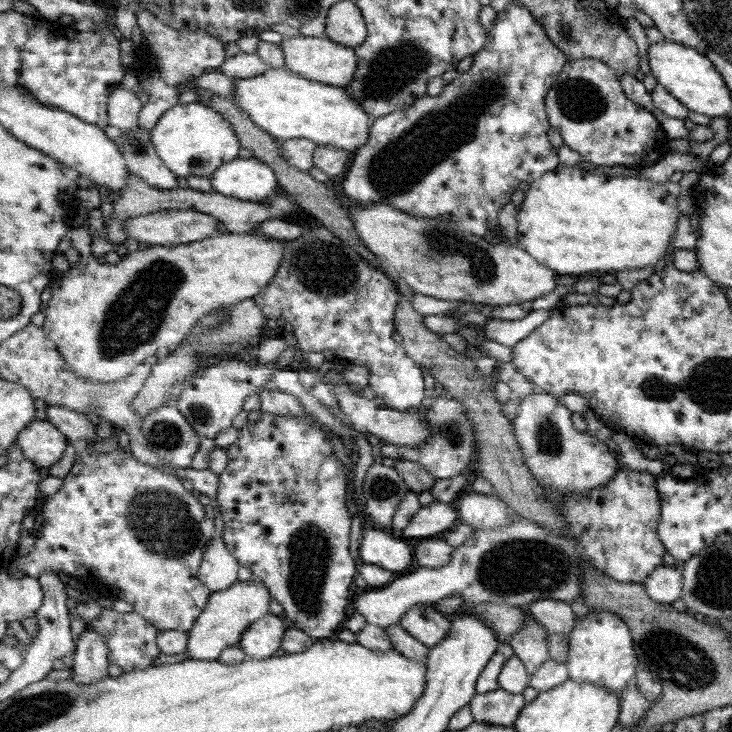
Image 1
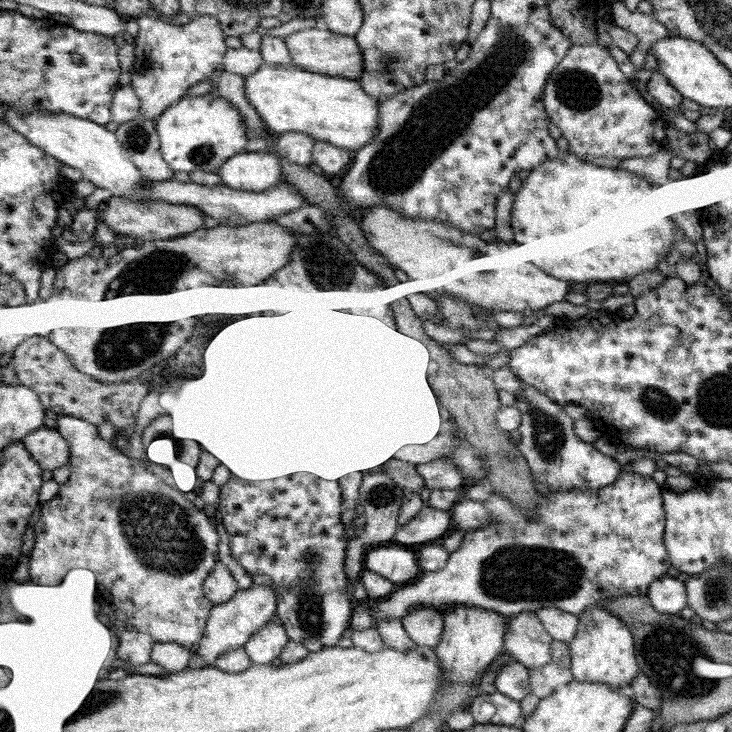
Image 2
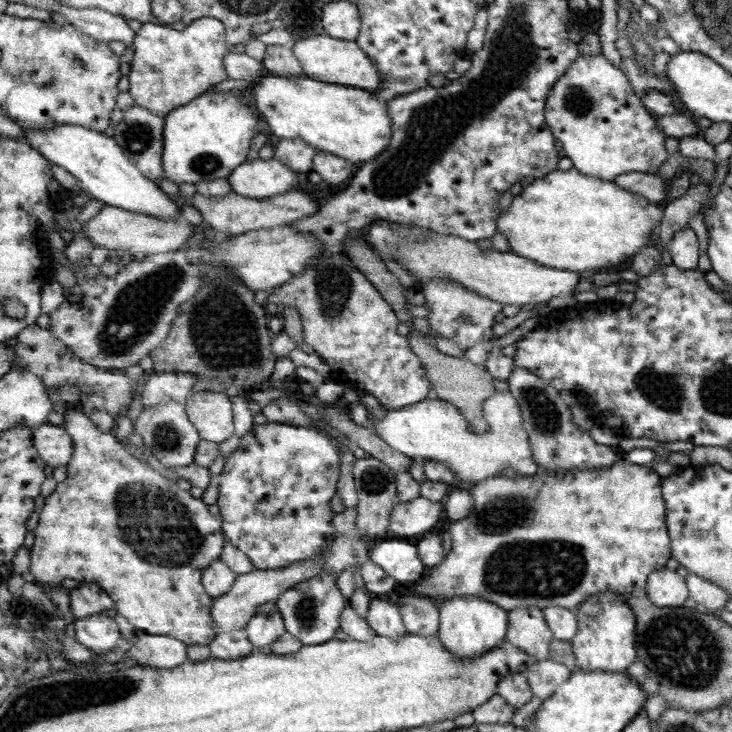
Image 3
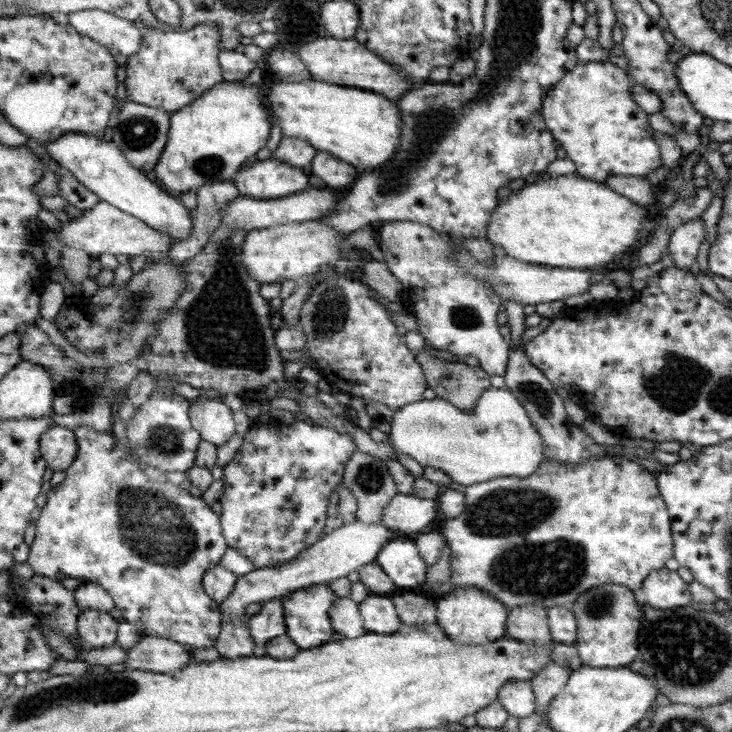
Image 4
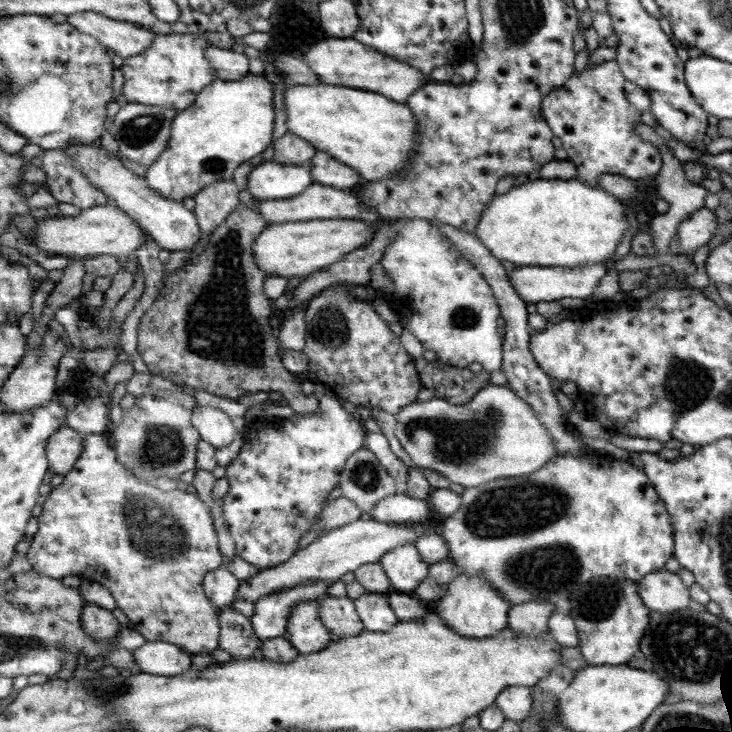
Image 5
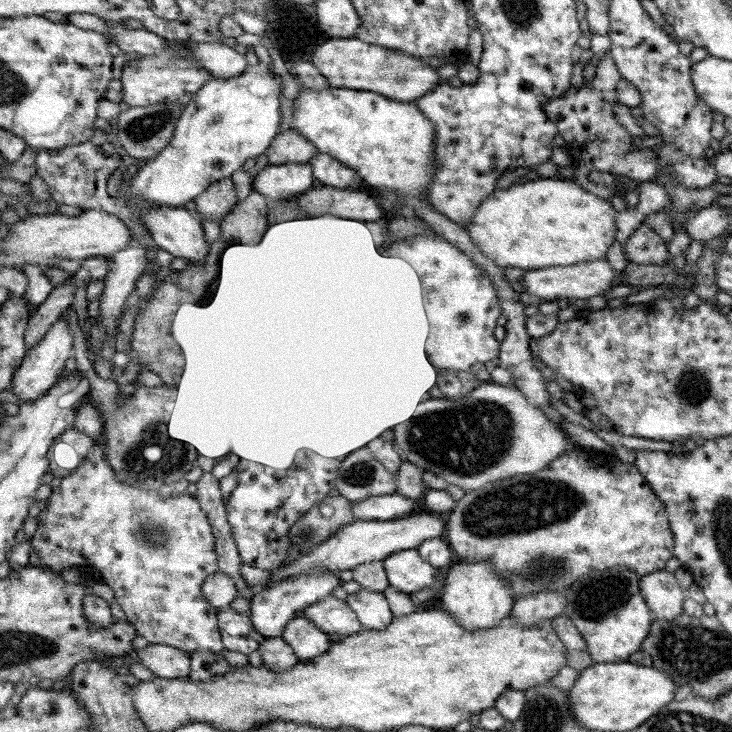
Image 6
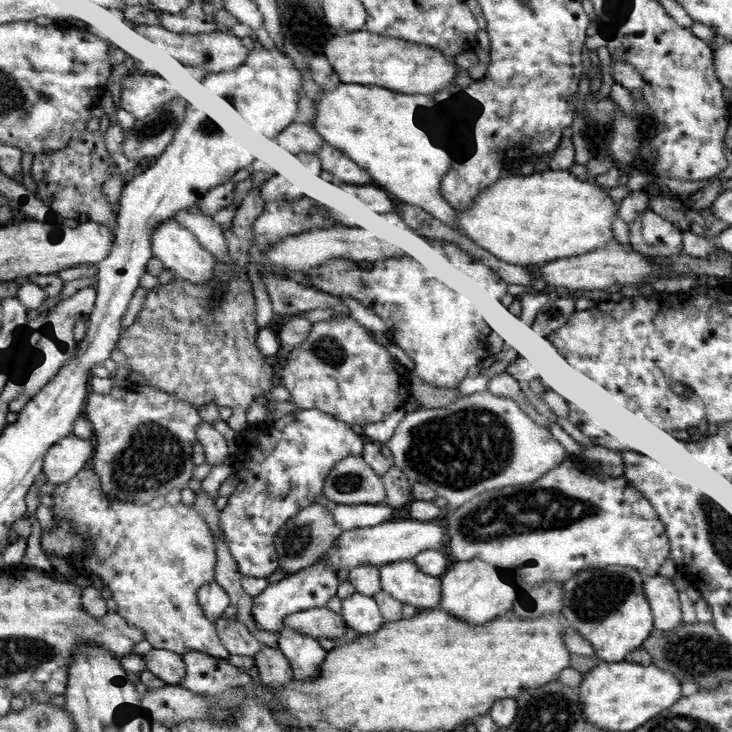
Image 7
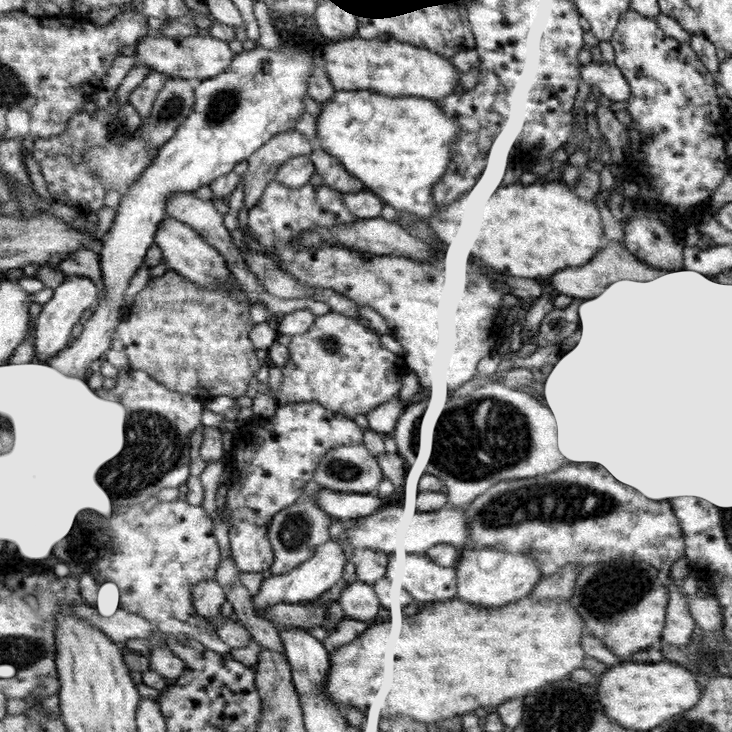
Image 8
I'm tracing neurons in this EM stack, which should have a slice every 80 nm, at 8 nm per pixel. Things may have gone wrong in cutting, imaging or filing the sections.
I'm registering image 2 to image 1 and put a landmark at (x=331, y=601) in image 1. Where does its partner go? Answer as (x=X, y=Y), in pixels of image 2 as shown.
(x=333, y=610)

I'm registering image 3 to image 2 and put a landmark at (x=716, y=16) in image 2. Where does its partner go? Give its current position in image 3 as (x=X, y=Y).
(x=718, y=27)

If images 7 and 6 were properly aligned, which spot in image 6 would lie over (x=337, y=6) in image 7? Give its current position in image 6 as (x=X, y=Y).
(x=332, y=13)

